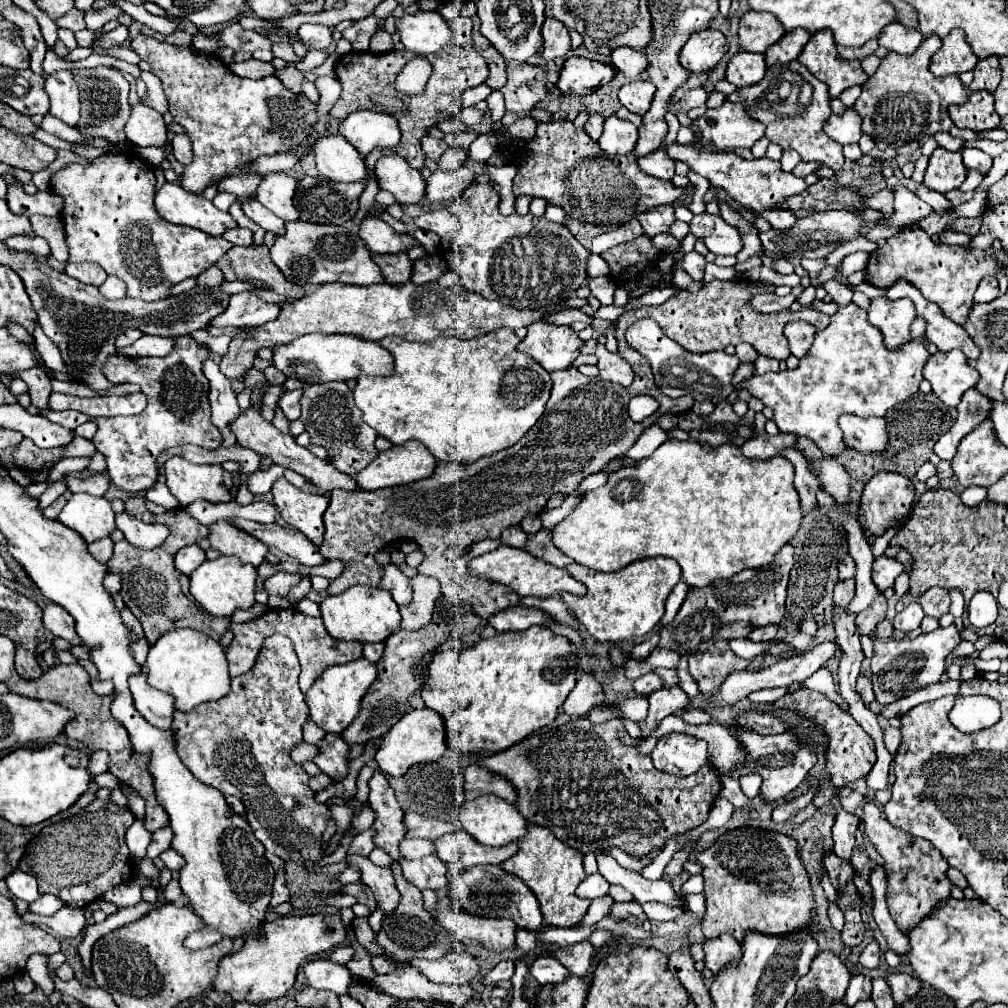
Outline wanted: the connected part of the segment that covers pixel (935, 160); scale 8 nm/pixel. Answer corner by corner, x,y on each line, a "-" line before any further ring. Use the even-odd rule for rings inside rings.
936,148
930,156
924,184
936,192
950,192
958,188
966,178
966,168
958,152
948,152
946,148

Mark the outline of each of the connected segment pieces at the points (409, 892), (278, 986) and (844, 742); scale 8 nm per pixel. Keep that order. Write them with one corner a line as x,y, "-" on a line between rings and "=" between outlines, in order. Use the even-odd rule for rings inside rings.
394,862
392,866
394,866
392,872
396,874
396,888
402,894
402,900
394,910
394,914
390,918
388,916
384,918
384,928
376,936
376,942
398,962
410,962
412,958
426,958
426,960
442,958
442,954
446,954
456,946
456,940
430,918
430,912
422,906
420,890
412,886
408,880
404,880
404,876
400,876
398,862
=
306,914
306,916
278,916
264,924
264,938
248,938
244,946
220,960
214,990
226,992
234,1002
264,1004
282,998
296,982
300,964
314,954
328,952
346,940
346,928
340,914
=
800,688
794,692
788,692
784,698
780,698
778,702
774,702
776,708
788,708
794,712
800,712
812,720
816,720
828,734
828,750
826,750
826,776
830,776
830,782
836,790
840,790
842,786
864,778
870,768
876,762
876,752
874,752
874,742
872,738
862,730
862,726
844,710
840,710
840,706
836,702
832,702
826,694
816,692
816,690
808,690
808,688

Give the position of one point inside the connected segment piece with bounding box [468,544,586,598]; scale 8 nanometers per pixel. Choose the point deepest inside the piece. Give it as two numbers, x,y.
527,575

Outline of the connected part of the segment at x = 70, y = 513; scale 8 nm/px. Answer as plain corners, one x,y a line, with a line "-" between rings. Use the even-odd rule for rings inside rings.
72,494
58,520
76,530
88,544
110,536
110,532
116,528
110,502
102,496
90,494

